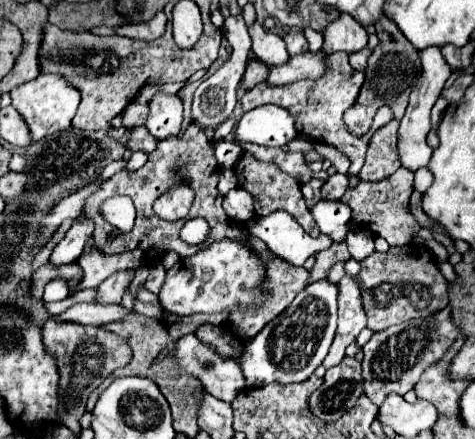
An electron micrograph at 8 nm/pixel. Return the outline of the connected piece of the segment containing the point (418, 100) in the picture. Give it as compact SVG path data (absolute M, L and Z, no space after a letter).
M426 47L424 51L420 51L420 59L422 59L422 77L412 89L408 109L400 121L400 161L402 161L402 167L408 167L412 171L426 167L430 161L432 149L426 145L426 135L430 131L430 109L434 101L438 99L440 91L444 89L444 83L452 75L452 69L448 67L448 63L444 63L444 55L440 47Z

